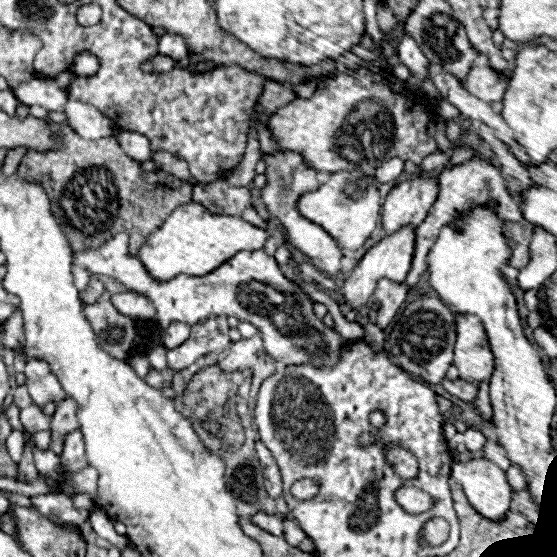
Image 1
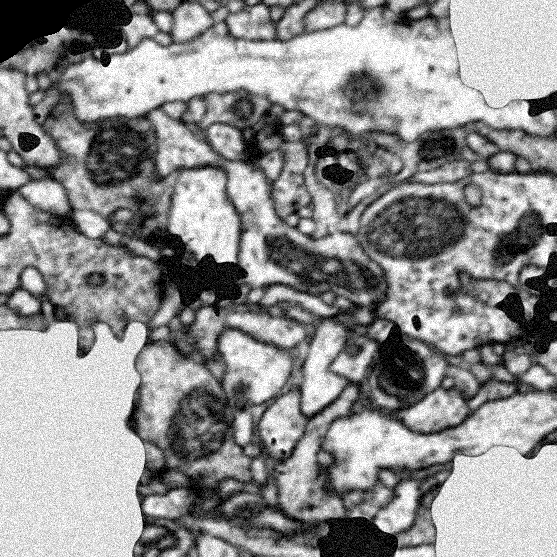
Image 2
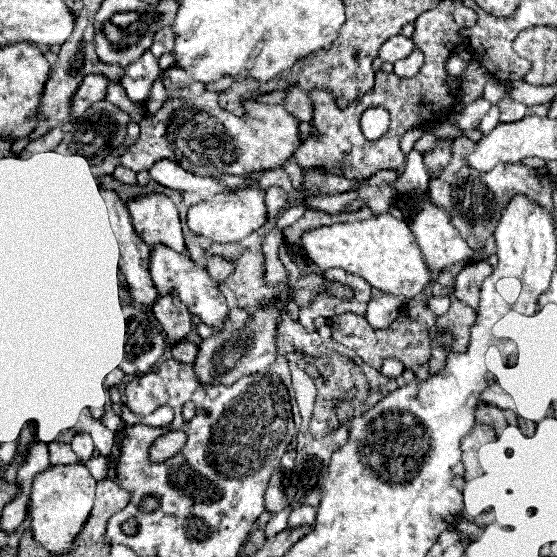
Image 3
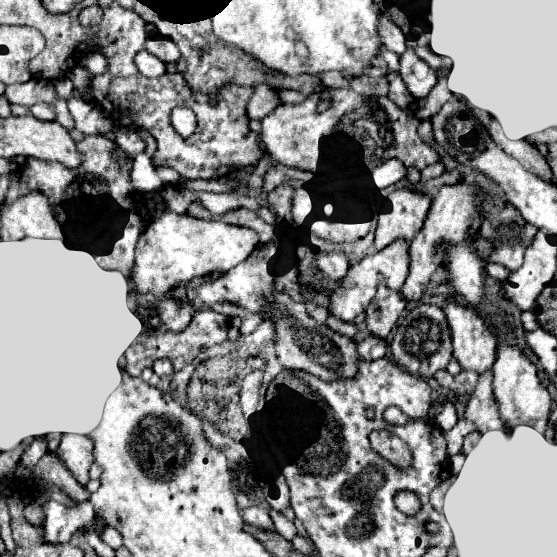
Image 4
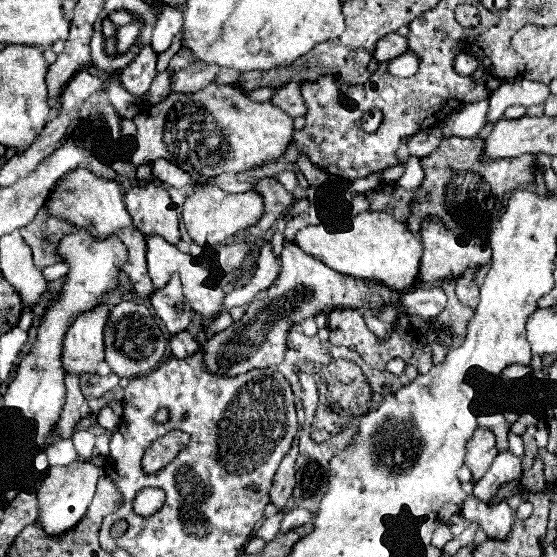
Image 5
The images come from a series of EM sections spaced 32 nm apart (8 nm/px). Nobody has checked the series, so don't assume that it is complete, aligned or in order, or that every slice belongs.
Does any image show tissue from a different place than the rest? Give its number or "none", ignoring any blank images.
none

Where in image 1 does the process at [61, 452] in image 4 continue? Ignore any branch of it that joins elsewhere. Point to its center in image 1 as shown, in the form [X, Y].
[73, 459]

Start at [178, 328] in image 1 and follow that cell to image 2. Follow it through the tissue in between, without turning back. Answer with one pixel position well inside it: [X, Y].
[272, 162]

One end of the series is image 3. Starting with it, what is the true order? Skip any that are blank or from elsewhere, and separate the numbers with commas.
3, 4, 5, 2, 1

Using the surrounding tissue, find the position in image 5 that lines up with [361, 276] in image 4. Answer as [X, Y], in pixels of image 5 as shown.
[195, 276]

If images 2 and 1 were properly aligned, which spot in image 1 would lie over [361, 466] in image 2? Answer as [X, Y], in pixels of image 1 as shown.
[481, 255]

